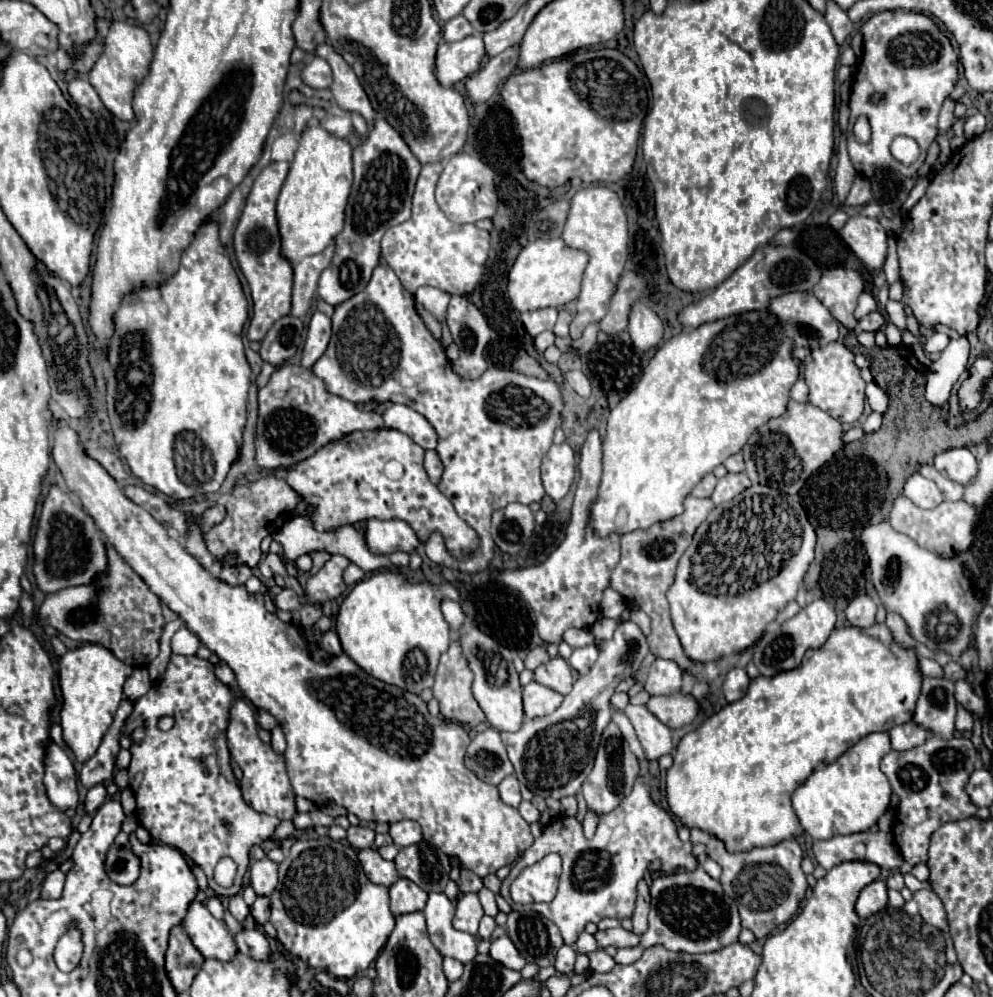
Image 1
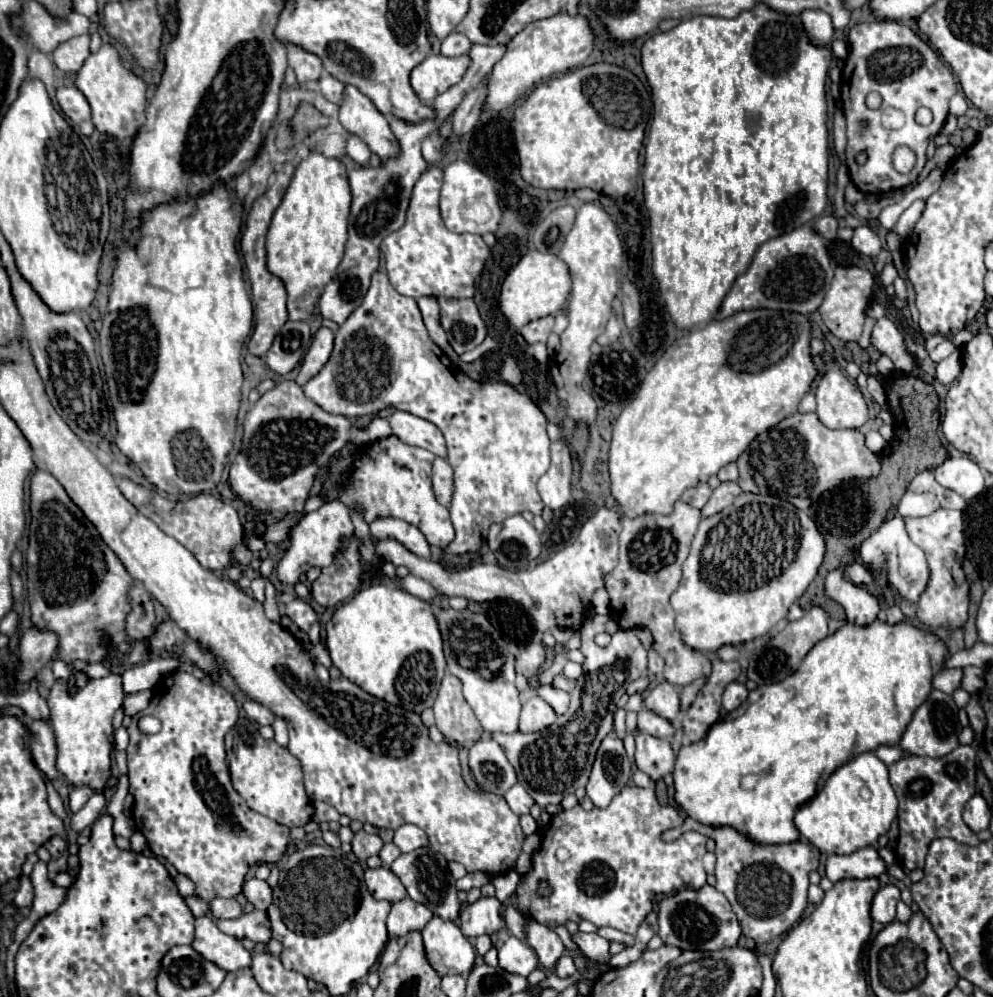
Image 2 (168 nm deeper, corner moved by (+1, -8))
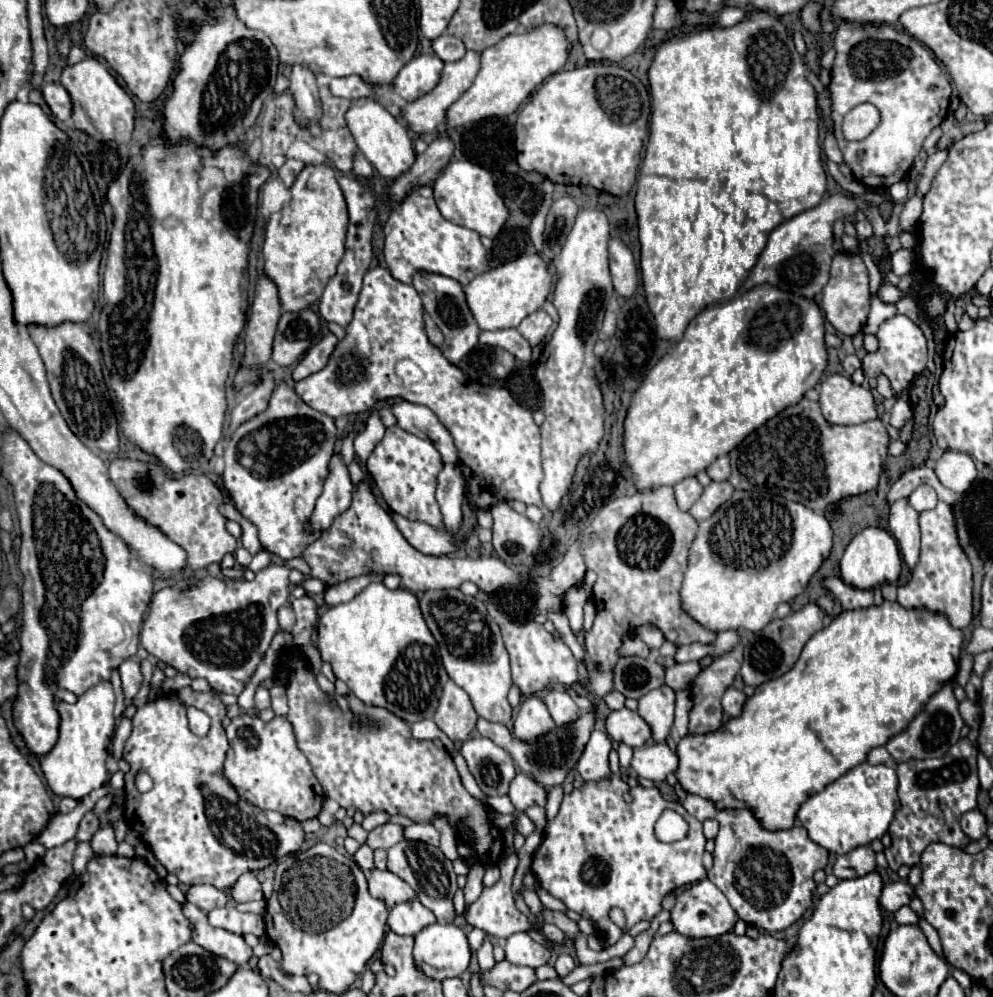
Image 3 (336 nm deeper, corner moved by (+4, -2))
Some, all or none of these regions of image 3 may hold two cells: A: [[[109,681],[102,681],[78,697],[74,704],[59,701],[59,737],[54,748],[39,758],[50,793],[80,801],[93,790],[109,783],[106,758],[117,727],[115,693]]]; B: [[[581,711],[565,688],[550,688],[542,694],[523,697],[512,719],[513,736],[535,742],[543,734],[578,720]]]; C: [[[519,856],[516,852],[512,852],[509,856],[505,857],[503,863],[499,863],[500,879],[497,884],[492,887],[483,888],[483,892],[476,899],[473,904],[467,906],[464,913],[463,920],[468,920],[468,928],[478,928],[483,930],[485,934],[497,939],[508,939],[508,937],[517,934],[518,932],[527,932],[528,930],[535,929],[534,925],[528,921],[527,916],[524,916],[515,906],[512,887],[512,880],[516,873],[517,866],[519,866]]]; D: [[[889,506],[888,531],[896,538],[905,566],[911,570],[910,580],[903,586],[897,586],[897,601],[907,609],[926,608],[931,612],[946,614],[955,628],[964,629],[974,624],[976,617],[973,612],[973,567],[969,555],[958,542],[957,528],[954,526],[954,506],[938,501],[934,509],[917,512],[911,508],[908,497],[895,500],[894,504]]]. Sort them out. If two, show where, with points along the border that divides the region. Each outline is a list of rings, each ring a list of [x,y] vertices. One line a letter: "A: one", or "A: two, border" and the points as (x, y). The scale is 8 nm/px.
A: one
B: two, border (542, 694), (543, 703), (556, 726)
C: one
D: two, border (919, 512), (920, 547), (918, 560), (910, 569)

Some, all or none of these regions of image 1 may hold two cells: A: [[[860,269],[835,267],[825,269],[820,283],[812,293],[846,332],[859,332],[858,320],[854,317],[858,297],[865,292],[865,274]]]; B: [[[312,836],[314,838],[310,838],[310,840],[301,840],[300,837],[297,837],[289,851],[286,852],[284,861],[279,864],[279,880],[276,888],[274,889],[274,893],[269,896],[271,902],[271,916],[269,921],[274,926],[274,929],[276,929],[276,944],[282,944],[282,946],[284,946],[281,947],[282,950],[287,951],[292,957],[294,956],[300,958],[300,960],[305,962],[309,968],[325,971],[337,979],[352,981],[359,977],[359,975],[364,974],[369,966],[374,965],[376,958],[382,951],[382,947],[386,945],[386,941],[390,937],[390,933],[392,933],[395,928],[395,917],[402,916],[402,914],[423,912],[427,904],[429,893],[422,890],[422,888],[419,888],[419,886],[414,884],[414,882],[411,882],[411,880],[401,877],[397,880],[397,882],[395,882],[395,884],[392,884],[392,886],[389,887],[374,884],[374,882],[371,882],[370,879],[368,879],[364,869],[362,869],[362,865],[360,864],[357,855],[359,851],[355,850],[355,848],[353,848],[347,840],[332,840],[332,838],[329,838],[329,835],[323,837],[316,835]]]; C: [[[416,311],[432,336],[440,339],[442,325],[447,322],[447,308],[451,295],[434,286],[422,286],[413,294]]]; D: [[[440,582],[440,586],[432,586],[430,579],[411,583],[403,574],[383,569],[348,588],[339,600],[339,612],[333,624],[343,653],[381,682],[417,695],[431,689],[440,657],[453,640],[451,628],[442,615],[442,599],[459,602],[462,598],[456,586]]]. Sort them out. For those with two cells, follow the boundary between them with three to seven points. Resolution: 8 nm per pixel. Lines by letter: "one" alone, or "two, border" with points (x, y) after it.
A: one
B: two, border (389, 887), (389, 909), (395, 916)
C: two, border (415, 303), (418, 302), (440, 324)
D: one

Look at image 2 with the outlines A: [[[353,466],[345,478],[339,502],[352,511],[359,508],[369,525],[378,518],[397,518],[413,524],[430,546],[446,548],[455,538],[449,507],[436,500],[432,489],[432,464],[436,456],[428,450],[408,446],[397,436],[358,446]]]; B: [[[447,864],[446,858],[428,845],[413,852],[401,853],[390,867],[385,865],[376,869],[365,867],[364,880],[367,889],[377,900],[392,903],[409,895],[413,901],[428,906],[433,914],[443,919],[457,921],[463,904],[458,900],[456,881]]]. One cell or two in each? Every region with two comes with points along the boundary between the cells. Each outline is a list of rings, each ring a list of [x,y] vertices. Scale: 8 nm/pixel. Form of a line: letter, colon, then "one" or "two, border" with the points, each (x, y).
A: one
B: two, border (390, 867), (390, 870), (400, 881), (407, 895)

